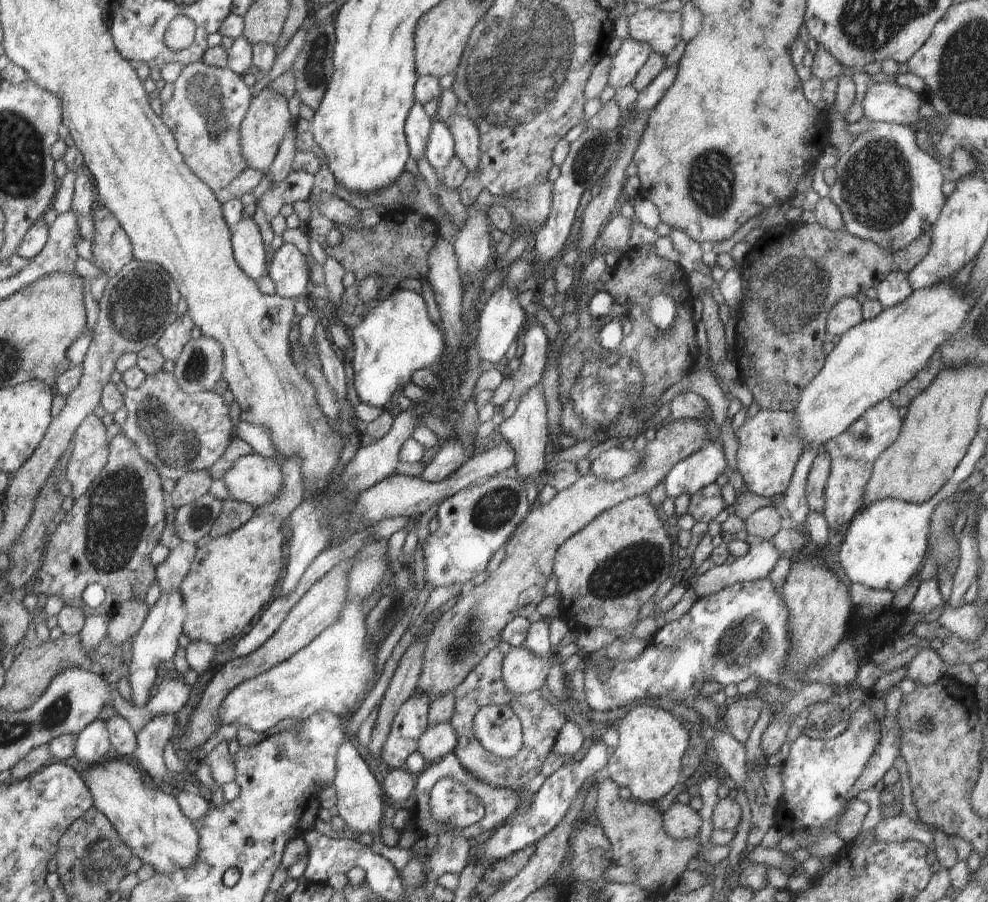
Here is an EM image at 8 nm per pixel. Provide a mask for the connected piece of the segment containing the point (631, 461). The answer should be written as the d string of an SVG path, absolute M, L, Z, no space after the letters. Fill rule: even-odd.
M620 446L610 448L602 452L596 460L591 462L591 472L596 480L606 482L618 482L626 476L630 476L635 468L642 466L642 452L636 449L624 450Z

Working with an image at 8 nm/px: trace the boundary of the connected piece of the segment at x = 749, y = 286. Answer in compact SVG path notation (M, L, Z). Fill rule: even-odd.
M784 222L766 230L741 259L741 283L744 292L736 312L735 325L735 363L740 374L739 382L752 392L753 399L760 404L761 410L790 412L798 406L802 390L818 376L824 366L826 354L823 346L828 334L826 316L838 300L856 297L876 287L888 276L888 272L908 274L926 258L930 246L930 232L921 234L906 248L889 253L871 240L858 238L846 229L830 231L816 222Z

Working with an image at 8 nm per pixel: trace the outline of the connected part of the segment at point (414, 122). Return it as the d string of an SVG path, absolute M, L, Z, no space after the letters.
M414 102L414 106L410 108L408 112L408 118L406 118L404 136L406 136L406 142L410 149L410 154L414 160L418 158L424 158L424 152L426 152L426 144L428 144L428 136L430 136L430 128L432 128L432 119L422 104Z

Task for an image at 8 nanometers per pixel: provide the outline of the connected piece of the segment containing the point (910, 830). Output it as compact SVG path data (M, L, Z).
M903 812L896 816L884 815L875 826L874 836L880 842L900 842L912 839L922 842L931 857L931 863L938 862L934 854L934 836L930 828L922 821L914 820Z

